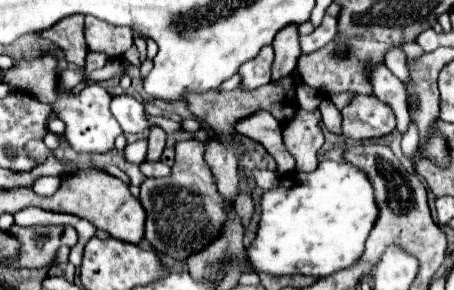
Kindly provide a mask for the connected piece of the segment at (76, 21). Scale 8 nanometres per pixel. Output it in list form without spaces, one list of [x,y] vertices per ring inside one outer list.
[[[67,16],[67,20],[59,20],[55,28],[43,30],[41,36],[59,44],[65,50],[65,58],[69,62],[85,68],[87,44],[83,38],[83,16]]]

